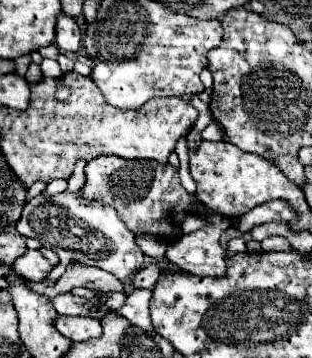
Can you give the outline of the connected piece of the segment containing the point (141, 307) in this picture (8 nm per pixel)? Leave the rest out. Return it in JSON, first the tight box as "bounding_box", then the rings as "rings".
{"bounding_box":[116,289,156,334],"rings":[[[151,289],[135,290],[132,294],[128,294],[126,304],[124,304],[120,310],[116,310],[116,312],[122,314],[124,318],[128,318],[134,326],[142,328],[144,332],[156,334],[156,328],[154,328],[154,324],[152,324],[150,312],[148,312],[148,302],[150,302],[151,298]]]}

